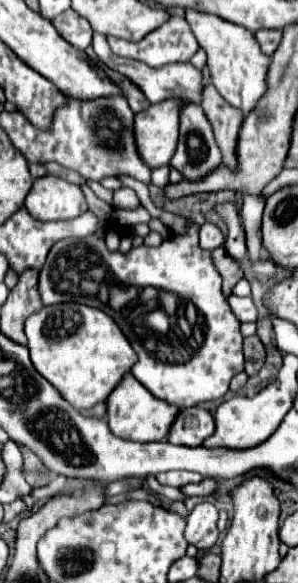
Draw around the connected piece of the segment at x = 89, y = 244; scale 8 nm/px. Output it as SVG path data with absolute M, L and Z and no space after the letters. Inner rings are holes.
M189 224L183 234L163 240L159 246L141 244L131 248L127 254L121 250L109 250L101 230L87 238L65 238L57 242L47 256L39 274L39 294L45 306L79 302L103 308L103 312L119 324L139 356L131 374L155 398L177 408L223 398L229 390L231 378L245 368L239 320L221 292L221 276L213 264L211 252L199 248L197 224ZM147 286L173 292L181 298L175 320L171 320L171 330L165 336L159 332L137 332L137 318L135 314L129 314L131 310L127 310L127 290Z

